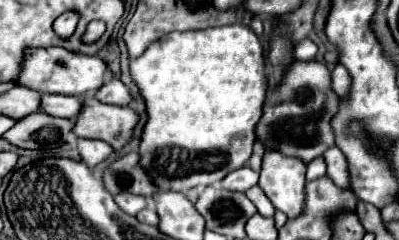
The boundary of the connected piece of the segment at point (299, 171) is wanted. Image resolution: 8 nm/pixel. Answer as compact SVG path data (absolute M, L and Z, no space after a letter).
M266 153L262 161L260 187L274 203L278 211L284 211L288 219L296 219L304 213L306 203L306 165L300 159L284 157L282 153Z

